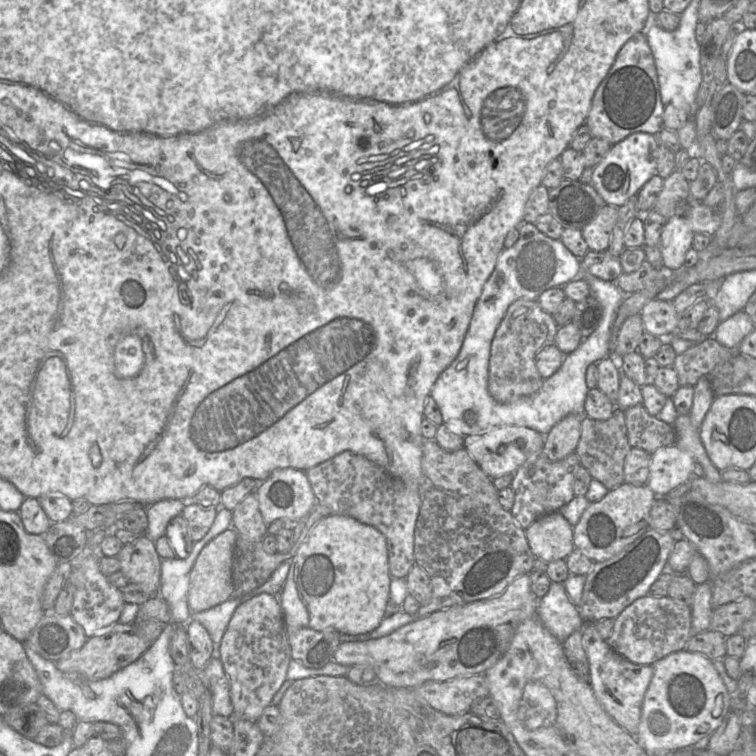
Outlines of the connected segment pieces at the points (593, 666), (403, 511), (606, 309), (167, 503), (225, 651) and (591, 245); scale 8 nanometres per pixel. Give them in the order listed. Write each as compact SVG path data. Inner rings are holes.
M594 622L583 623L582 645L589 661L589 683L598 702L619 726L629 734L636 735L644 696L653 676L653 666L635 664L616 653L600 637Z
M349 451L340 453L305 473L318 502L327 506L332 514L350 516L375 527L384 535L388 548L390 575L392 578L405 579L415 564L414 531L422 504L422 488L419 488L418 484L406 484L364 456Z
M522 223L518 240L512 247L502 250L483 286L457 357L438 376L431 389L430 397L440 409L443 424L464 437L503 426L524 426L546 436L564 417L570 414L583 417L589 391L585 381L587 367L611 355L612 325L624 297L615 282L582 271L581 259L573 255L560 239L546 236L533 223ZM576 278L588 283L590 295L602 306L597 328L573 352L565 355L560 368L544 379L536 393L509 403L497 402L488 391L489 357L492 339L508 307L518 299L537 300L545 290L563 287Z
M164 499L146 507L148 527L146 535L153 541L165 535L166 527L171 519L181 515L187 501Z
M261 593L236 608L221 640L219 658L230 681L232 719L257 723L287 680L292 659L279 596Z
M604 204L581 229L589 250L598 252L608 249L617 218L618 207Z

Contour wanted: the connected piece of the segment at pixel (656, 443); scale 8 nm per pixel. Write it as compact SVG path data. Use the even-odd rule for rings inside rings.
M642 404L624 410L627 436L632 448L653 454L661 447L677 444L673 425L652 416Z

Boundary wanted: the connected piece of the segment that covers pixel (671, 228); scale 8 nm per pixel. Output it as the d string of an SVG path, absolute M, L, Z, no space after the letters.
M686 216L668 219L660 236L660 251L666 271L682 269L687 251L692 247L694 232Z

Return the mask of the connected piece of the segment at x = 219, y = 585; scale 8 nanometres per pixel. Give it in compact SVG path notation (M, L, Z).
M231 526L208 542L196 558L190 572L188 592L188 606L192 613L208 610L232 597L232 557L237 536Z

